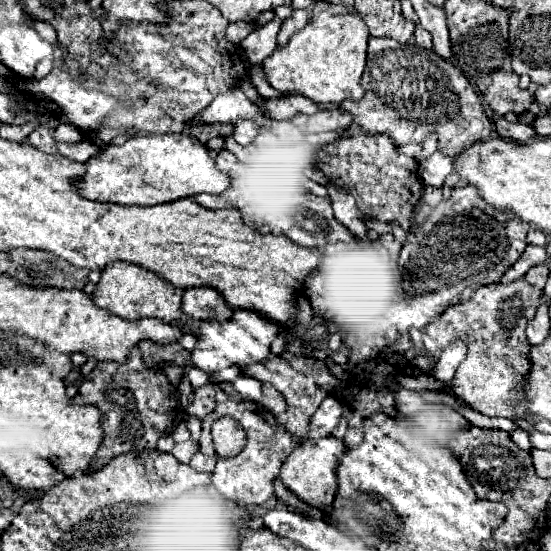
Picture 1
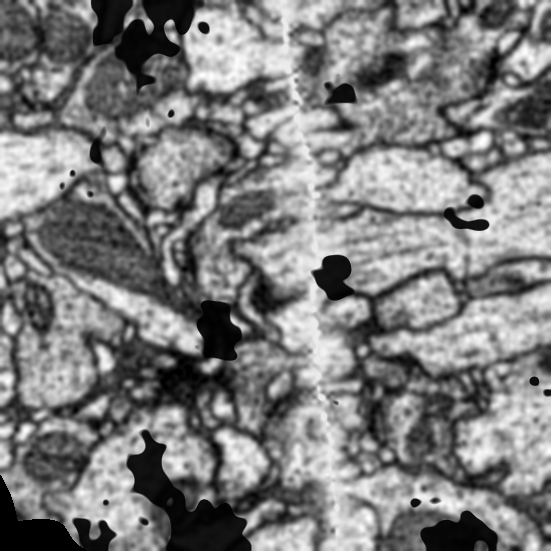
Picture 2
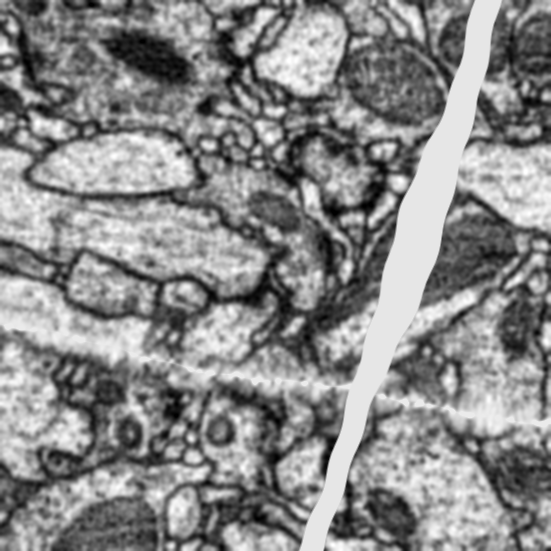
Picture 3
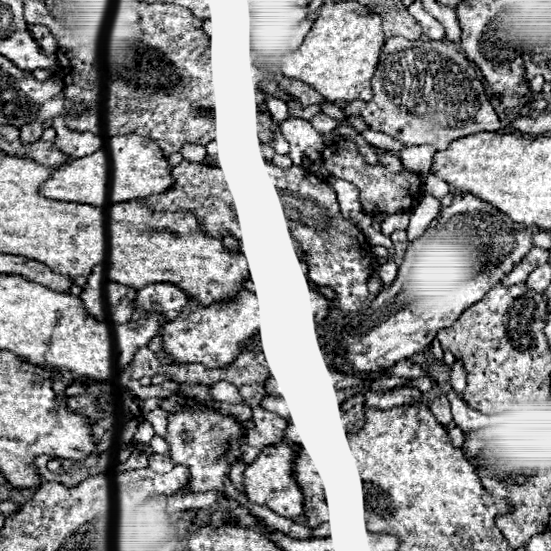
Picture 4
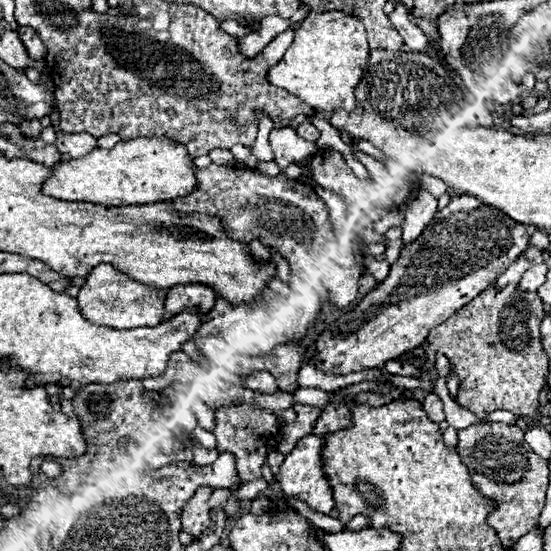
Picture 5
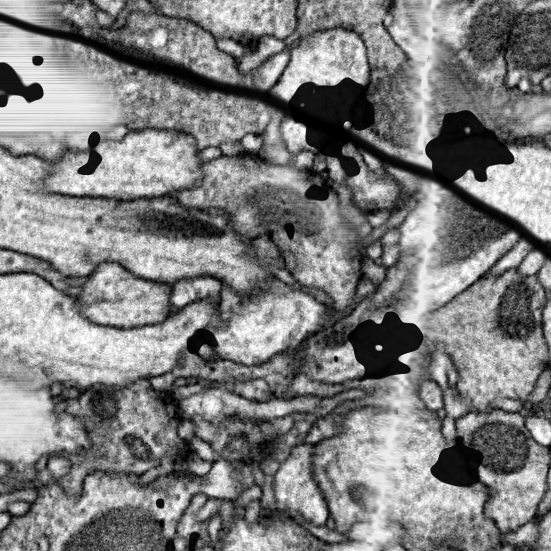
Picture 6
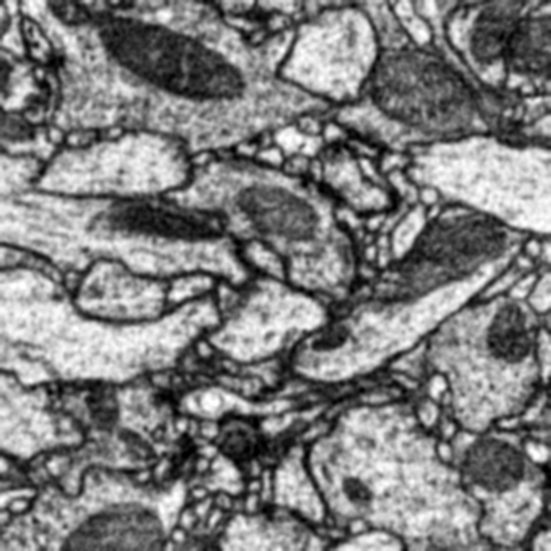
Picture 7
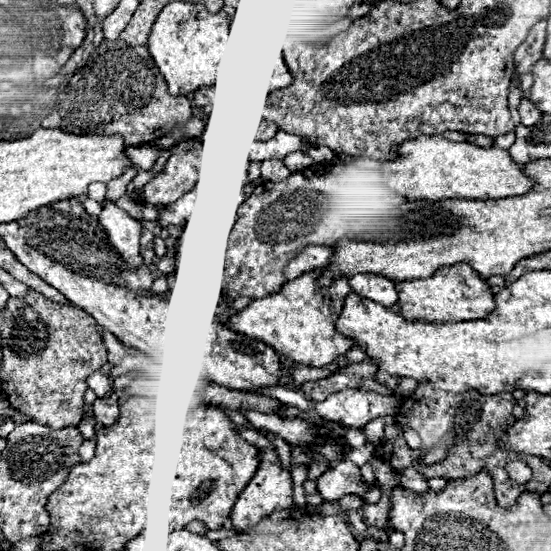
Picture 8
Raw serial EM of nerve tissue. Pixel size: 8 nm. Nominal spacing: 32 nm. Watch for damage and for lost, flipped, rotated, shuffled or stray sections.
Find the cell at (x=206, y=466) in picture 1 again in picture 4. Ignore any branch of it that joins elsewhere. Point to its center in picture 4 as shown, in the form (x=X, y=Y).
(x=162, y=464)

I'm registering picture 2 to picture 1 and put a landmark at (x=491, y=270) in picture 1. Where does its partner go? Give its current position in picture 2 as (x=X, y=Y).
(x=58, y=260)

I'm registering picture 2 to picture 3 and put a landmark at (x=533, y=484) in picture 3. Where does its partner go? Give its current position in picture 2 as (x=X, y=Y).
(x=46, y=467)

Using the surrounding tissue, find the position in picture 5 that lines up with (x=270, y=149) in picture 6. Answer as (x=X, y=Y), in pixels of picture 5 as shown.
(x=259, y=159)

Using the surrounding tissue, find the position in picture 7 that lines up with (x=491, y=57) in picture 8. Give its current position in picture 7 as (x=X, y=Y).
(x=76, y=52)

